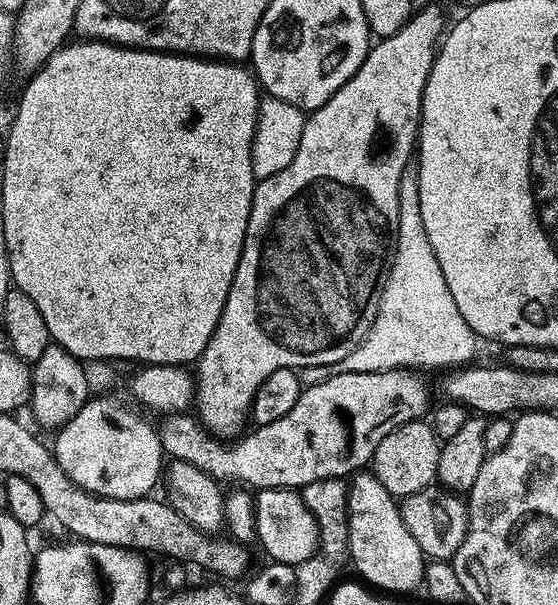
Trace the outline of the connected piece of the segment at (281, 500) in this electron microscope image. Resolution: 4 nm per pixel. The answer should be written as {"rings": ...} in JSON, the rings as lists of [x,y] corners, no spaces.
{"rings":[[[267,487],[256,492],[255,509],[256,542],[274,563],[286,563],[296,568],[301,562],[318,554],[321,542],[315,517],[303,501],[300,490],[287,487]]]}

